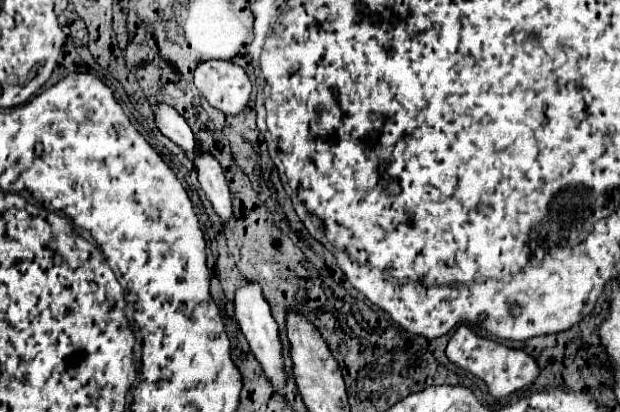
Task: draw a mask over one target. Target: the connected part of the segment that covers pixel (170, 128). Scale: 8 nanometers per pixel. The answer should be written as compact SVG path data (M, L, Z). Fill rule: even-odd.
M158 104L154 110L158 128L164 136L168 136L174 144L178 144L182 150L186 150L188 156L194 156L198 150L202 150L202 144L194 136L192 128L186 124L186 120L168 104Z

